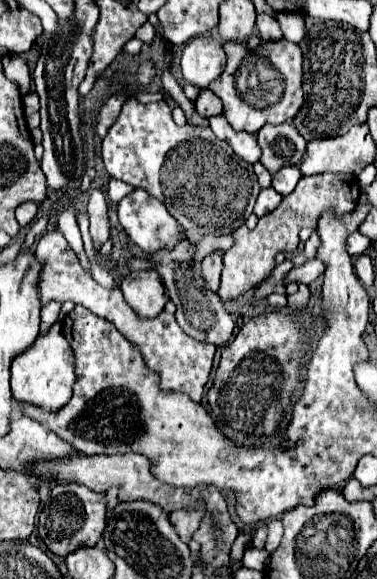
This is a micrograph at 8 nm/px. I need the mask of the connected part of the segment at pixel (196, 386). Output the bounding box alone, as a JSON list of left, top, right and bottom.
[35,226,215,402]

